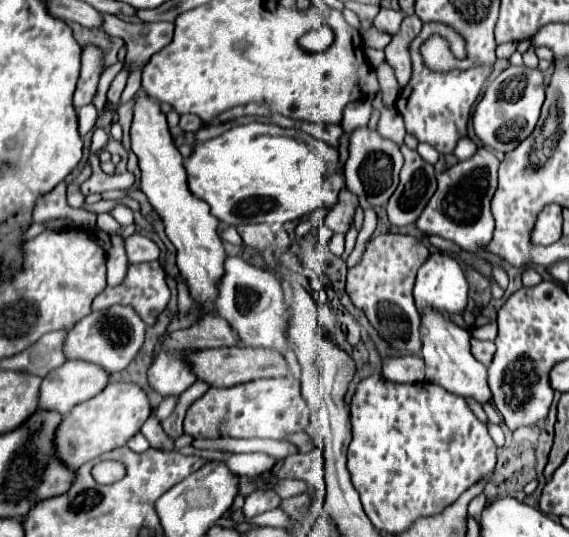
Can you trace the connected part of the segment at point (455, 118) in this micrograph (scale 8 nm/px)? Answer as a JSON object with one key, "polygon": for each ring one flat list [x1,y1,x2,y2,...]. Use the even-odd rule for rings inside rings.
{"polygon":[[426,23,422,33,412,41,410,55,412,55,412,63,414,63,414,73,412,73,412,79,410,79,408,87,400,93,400,97,396,101,396,107,404,117,404,125,406,125,408,133,412,133,420,143,428,143,438,153,446,155,446,153,452,153,458,139,462,135,466,135,468,115,470,115,472,105,476,103,478,95,482,93,484,81,488,79,492,67,474,67,474,69,468,69,468,71,452,69,452,71,446,71,446,73,438,73,438,71,428,69,424,59,422,59,420,47,422,47,422,43,428,41,430,35,440,35,442,39,446,39,448,47,450,47,450,51,456,59,466,55,464,39,454,29,450,29,442,23]]}

